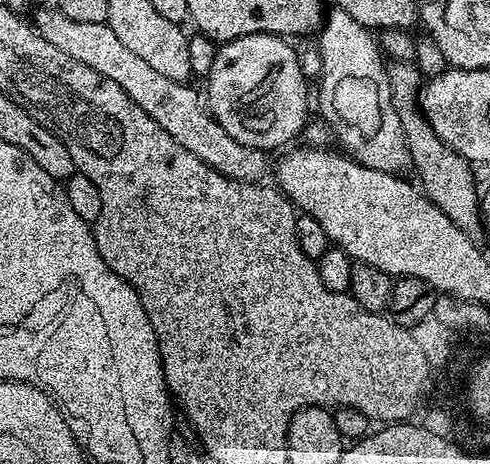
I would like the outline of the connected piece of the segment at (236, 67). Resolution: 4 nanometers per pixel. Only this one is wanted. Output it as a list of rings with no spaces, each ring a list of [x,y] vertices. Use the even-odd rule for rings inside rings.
[[[251,34],[223,43],[206,79],[206,105],[218,124],[252,150],[273,152],[301,137],[308,118],[308,82],[300,58],[278,34]]]

